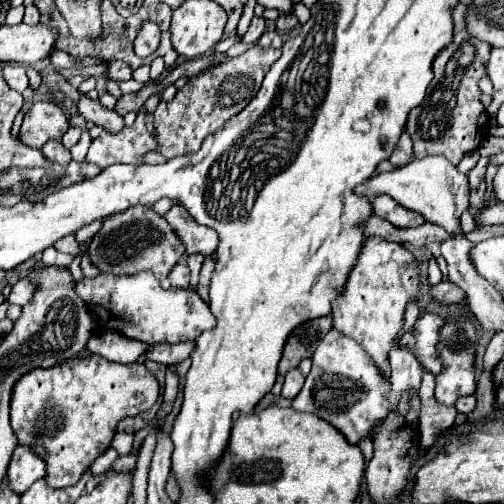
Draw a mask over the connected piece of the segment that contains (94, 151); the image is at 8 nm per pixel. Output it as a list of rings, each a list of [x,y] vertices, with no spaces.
[[[141,107],[135,125],[125,127],[121,133],[103,131],[97,139],[93,139],[87,152],[87,161],[105,169],[115,163],[141,165],[143,155],[149,151],[157,151],[157,139],[145,129],[147,111]]]

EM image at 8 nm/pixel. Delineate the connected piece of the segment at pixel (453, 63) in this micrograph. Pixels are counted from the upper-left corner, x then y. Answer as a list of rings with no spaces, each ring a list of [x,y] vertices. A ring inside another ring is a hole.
[[[457,3],[453,13],[453,23],[455,23],[453,41],[443,51],[439,51],[439,55],[433,59],[435,77],[427,89],[427,97],[407,117],[405,131],[413,139],[413,159],[423,159],[427,155],[443,155],[457,167],[463,155],[475,151],[487,135],[487,113],[479,101],[481,91],[477,87],[477,81],[483,75],[487,75],[487,59],[491,47],[467,33],[463,21],[465,11],[467,7]],[[461,59],[471,59],[471,63],[465,69],[461,69]]]

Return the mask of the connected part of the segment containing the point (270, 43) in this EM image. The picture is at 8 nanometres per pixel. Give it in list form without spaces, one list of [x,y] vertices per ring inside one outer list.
[[[265,31],[258,40],[258,44],[261,47],[272,47],[275,49],[281,48],[283,43],[283,39],[281,39],[281,35],[277,31]]]

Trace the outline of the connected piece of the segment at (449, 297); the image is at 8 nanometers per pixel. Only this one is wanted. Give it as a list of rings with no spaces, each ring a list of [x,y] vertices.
[[[441,281],[431,289],[431,297],[439,303],[459,303],[463,299],[463,289],[451,281]]]

